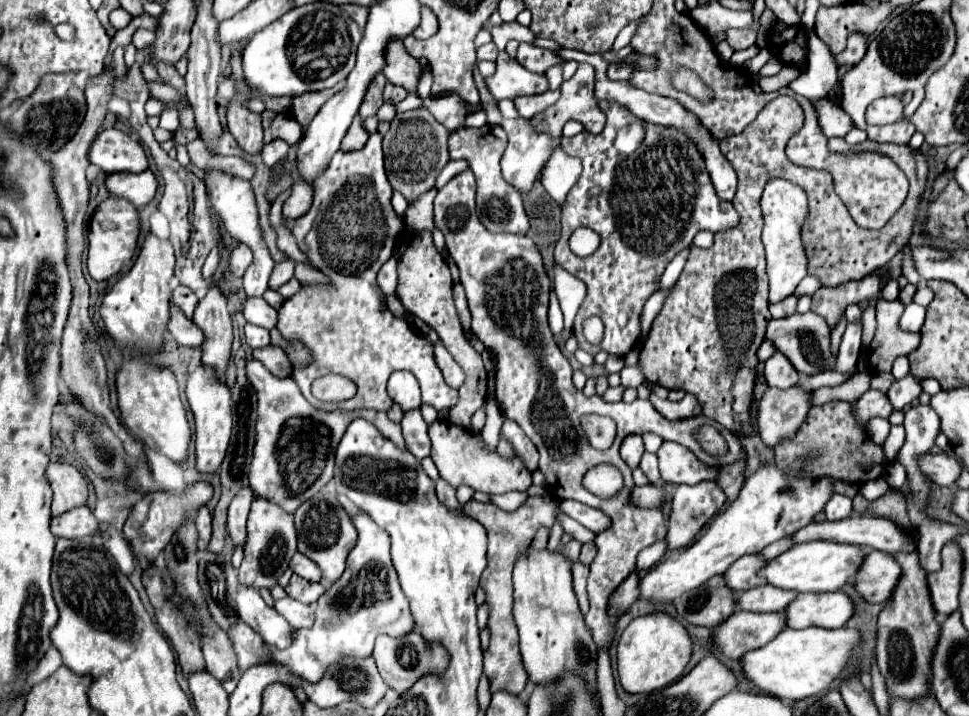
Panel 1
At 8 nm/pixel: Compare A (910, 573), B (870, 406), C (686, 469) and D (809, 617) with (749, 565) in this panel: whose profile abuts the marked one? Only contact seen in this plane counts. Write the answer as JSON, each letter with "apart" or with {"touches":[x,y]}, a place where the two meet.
{"A":"apart","B":"apart","C":"apart","D":"apart"}

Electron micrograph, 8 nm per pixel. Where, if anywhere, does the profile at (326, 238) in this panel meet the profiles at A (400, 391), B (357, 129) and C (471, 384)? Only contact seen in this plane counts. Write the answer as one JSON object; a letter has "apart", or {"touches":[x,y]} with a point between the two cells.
{"A":{"touches":[415,379]},"B":{"touches":[355,150]},"C":{"touches":[457,400]}}

